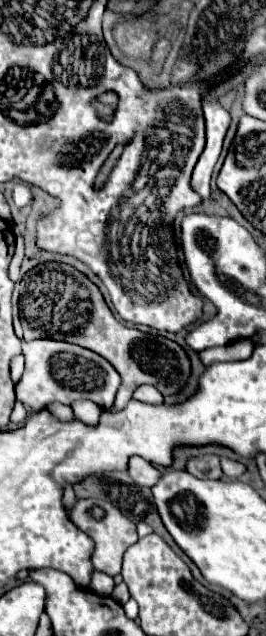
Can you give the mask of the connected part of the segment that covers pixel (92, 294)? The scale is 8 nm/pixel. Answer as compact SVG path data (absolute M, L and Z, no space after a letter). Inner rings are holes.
M60 261L40 263L24 275L20 285L20 317L28 323L24 329L26 341L36 337L52 337L68 343L78 343L102 355L120 373L122 385L110 411L122 411L132 399L136 387L142 383L154 385L164 397L176 395L188 383L192 367L186 351L166 337L148 335L116 321L100 289L72 265Z

